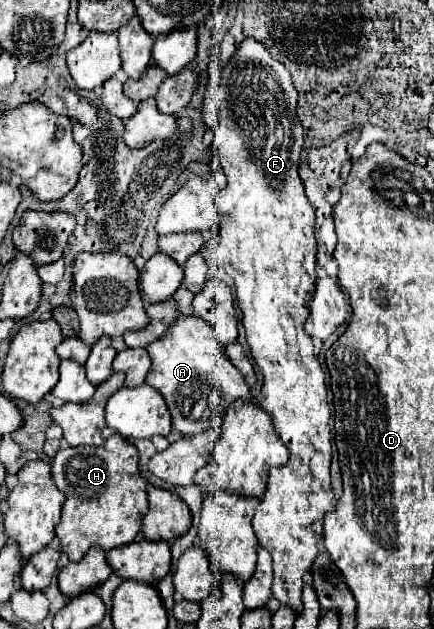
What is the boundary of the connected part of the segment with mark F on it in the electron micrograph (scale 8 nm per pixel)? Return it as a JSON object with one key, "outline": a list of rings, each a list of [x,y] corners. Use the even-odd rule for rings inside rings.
{"outline":[[[219,34],[213,42],[213,50],[211,50],[211,64],[209,64],[209,82],[207,82],[207,90],[205,90],[205,112],[203,112],[203,120],[205,124],[213,130],[215,134],[215,140],[210,145],[210,149],[213,150],[213,156],[215,160],[219,162],[219,166],[223,168],[225,176],[227,176],[227,188],[217,196],[217,208],[219,208],[219,240],[217,240],[217,246],[215,246],[215,258],[217,258],[217,264],[221,264],[221,268],[235,280],[235,292],[237,292],[237,300],[239,300],[239,308],[243,312],[243,326],[245,326],[245,332],[247,332],[247,342],[251,346],[251,354],[255,358],[255,362],[259,364],[261,372],[263,372],[263,388],[261,388],[261,394],[263,394],[263,408],[267,412],[271,412],[273,416],[273,422],[275,422],[275,430],[277,434],[281,436],[283,444],[287,446],[289,450],[289,462],[279,466],[277,470],[269,470],[269,478],[267,478],[267,488],[265,488],[265,494],[263,494],[263,502],[261,506],[257,508],[255,516],[253,516],[253,530],[257,534],[257,540],[259,544],[271,554],[273,558],[273,594],[277,596],[277,600],[285,606],[291,606],[295,612],[301,612],[301,588],[303,588],[303,576],[311,570],[311,564],[319,552],[319,546],[317,542],[323,538],[323,516],[325,512],[329,512],[333,508],[333,492],[331,492],[331,475],[330,475],[330,464],[331,464],[331,442],[332,432],[329,426],[331,419],[330,405],[327,400],[327,390],[325,390],[325,376],[323,376],[323,368],[315,356],[315,348],[313,348],[313,340],[311,336],[305,334],[303,330],[303,324],[305,324],[305,318],[307,318],[307,304],[311,302],[311,296],[313,296],[313,290],[315,290],[315,280],[317,280],[317,274],[315,274],[315,252],[317,252],[317,242],[315,242],[315,232],[313,232],[313,226],[315,226],[315,212],[305,196],[305,190],[303,190],[303,182],[299,178],[299,156],[301,156],[301,148],[303,148],[303,126],[297,118],[297,112],[295,112],[295,106],[297,106],[297,90],[295,86],[291,84],[291,78],[289,78],[289,72],[287,68],[277,62],[275,58],[271,58],[271,54],[267,52],[267,48],[263,48],[263,44],[259,44],[257,40],[251,40],[251,38],[245,38],[243,44],[237,48],[235,56],[229,60],[229,64],[225,68],[219,66]]]}

